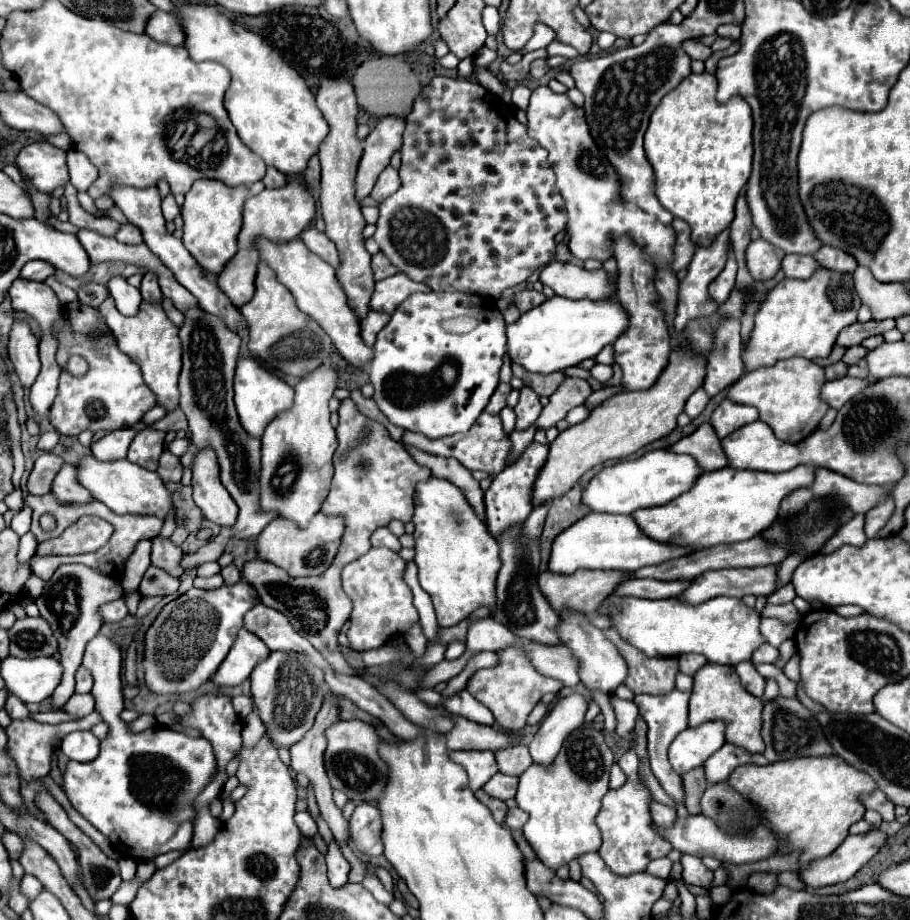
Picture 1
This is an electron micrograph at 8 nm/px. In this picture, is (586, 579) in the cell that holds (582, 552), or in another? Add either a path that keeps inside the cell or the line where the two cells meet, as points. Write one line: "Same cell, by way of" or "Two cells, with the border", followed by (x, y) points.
Two cells, with the border (547, 571), (567, 576), (574, 574), (577, 570), (596, 569), (618, 570), (627, 574)

